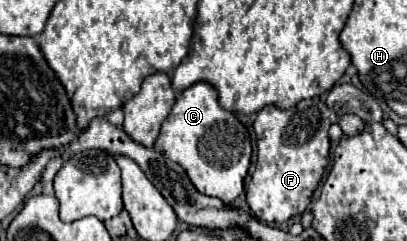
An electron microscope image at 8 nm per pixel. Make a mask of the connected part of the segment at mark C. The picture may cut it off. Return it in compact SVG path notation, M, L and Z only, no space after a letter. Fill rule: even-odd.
M197 82L179 94L171 114L161 124L161 132L153 148L165 158L177 162L187 172L193 186L205 196L231 204L243 192L243 180L253 152L249 130L233 112L219 104L217 90L207 82Z

